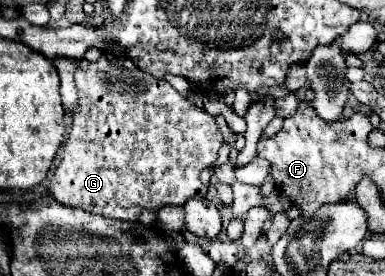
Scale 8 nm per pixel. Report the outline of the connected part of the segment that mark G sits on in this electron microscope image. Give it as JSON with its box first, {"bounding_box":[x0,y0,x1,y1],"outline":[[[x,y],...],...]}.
{"bounding_box":[49,54,223,222],"outline":[[[113,54],[103,56],[97,62],[89,62],[89,60],[79,60],[77,62],[77,72],[75,72],[75,88],[77,88],[77,112],[73,114],[73,124],[69,130],[69,136],[63,144],[63,154],[61,154],[61,162],[55,168],[51,182],[49,182],[49,192],[53,194],[53,198],[65,206],[73,206],[73,208],[83,208],[85,212],[91,214],[101,214],[101,216],[109,216],[109,218],[117,218],[117,220],[125,220],[125,222],[137,222],[143,210],[153,210],[157,212],[163,206],[169,204],[185,204],[189,198],[205,198],[207,194],[207,186],[199,180],[201,170],[205,170],[207,166],[215,164],[217,160],[217,152],[223,146],[223,134],[215,122],[213,116],[209,116],[205,110],[197,108],[191,100],[183,98],[171,84],[157,80],[153,76],[149,76],[147,72],[139,70],[131,60],[119,60]]]}

